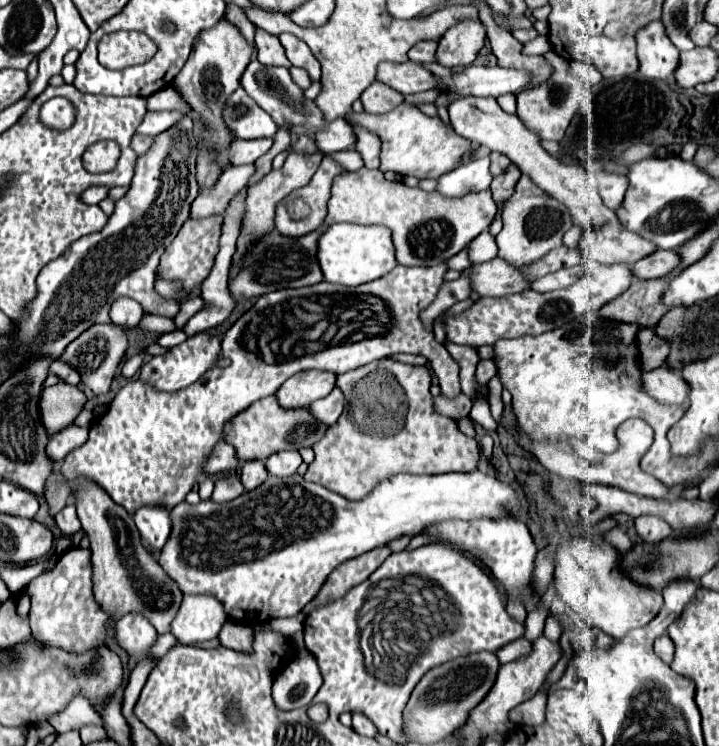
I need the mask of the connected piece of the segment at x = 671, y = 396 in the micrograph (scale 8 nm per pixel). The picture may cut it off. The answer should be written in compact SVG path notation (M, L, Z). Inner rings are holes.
M667 366L645 372L641 382L643 382L643 390L647 390L647 394L651 394L651 398L655 398L661 404L667 406L687 404L689 384L675 370Z

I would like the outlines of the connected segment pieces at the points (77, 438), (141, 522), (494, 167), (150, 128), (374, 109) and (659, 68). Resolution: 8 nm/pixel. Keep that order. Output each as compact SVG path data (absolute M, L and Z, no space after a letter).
M71 424L65 430L53 434L51 442L47 444L47 458L51 458L51 462L55 462L55 464L63 462L63 458L71 450L75 450L81 444L87 442L87 434L89 434L87 428L81 428L81 426L75 426L75 424Z
M145 506L133 516L135 526L141 532L141 538L153 550L161 550L171 534L169 512L171 508L165 508L165 506Z
M489 152L489 158L491 158L491 174L493 174L493 176L501 174L501 172L511 164L507 156L497 154L497 152Z
M163 110L163 112L147 112L143 122L139 124L137 132L139 134L149 134L149 136L157 136L163 130L169 130L171 126L175 126L175 122L181 122L183 114L175 112L175 110Z
M373 82L361 96L363 108L369 114L385 114L403 102L403 94L383 82Z
M655 20L647 24L639 34L635 34L635 40L639 72L647 78L671 80L679 64L679 50L675 50L673 42L667 38L663 22Z

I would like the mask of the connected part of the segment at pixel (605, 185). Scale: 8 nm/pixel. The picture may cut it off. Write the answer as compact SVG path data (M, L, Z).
M599 172L599 182L597 182L597 190L603 198L603 202L615 210L627 190L627 176L621 174L613 174L613 172Z

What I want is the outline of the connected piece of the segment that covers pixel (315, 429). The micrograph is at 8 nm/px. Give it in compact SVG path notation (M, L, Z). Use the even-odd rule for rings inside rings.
M267 396L255 404L251 404L247 410L231 418L225 426L225 442L233 444L235 454L239 462L247 460L265 460L275 452L289 450L289 434L291 434L291 450L299 450L305 446L313 446L319 442L325 434L325 426L311 418L307 408L297 408L297 410L285 410L277 404L275 396Z

